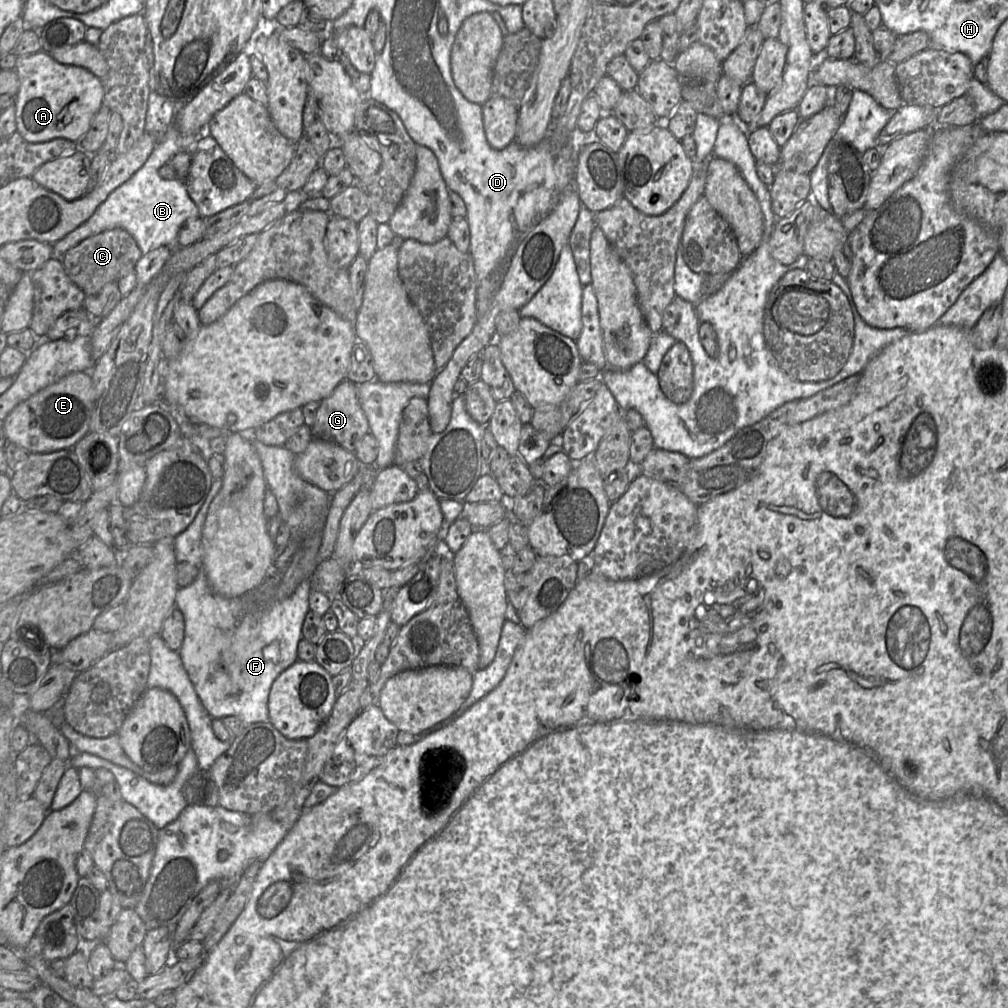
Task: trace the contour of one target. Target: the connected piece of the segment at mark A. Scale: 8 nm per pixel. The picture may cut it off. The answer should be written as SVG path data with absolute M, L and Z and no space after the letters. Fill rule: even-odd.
M46 51L18 55L14 70L20 80L14 103L17 132L32 143L56 138L79 143L103 104L102 80L83 67L59 63Z

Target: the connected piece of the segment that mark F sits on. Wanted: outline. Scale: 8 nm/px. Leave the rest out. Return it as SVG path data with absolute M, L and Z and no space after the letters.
M222 478L213 479L206 499L195 518L183 532L174 538L176 563L188 562L199 570L192 584L185 588L179 588L176 594L175 607L182 612L185 620L184 640L178 652L202 706L212 719L236 716L246 725L251 725L269 721L268 698L272 684L283 671L298 660L297 647L302 639L302 625L306 614L310 611L311 579L301 582L290 597L282 601L270 599L267 603L263 603L257 611L250 612L242 620L236 619L242 609L242 600L253 593L233 599L214 593L209 586L202 559L202 528L210 504L222 484Z

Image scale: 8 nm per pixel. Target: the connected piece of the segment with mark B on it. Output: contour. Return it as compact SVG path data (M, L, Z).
M172 124L145 164L129 180L111 192L88 220L53 244L53 257L61 259L70 248L84 239L113 228L127 230L143 255L161 246L176 248L176 239L182 224L187 219L198 218L200 215L187 194L184 182L161 178L159 169L177 153L189 151L198 137L183 135Z

